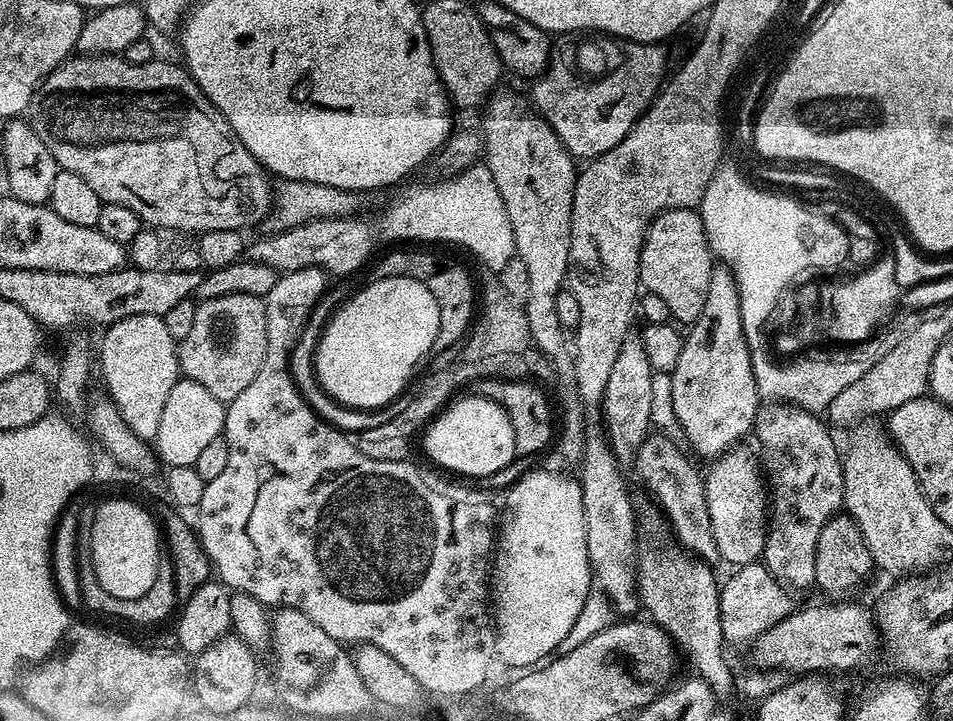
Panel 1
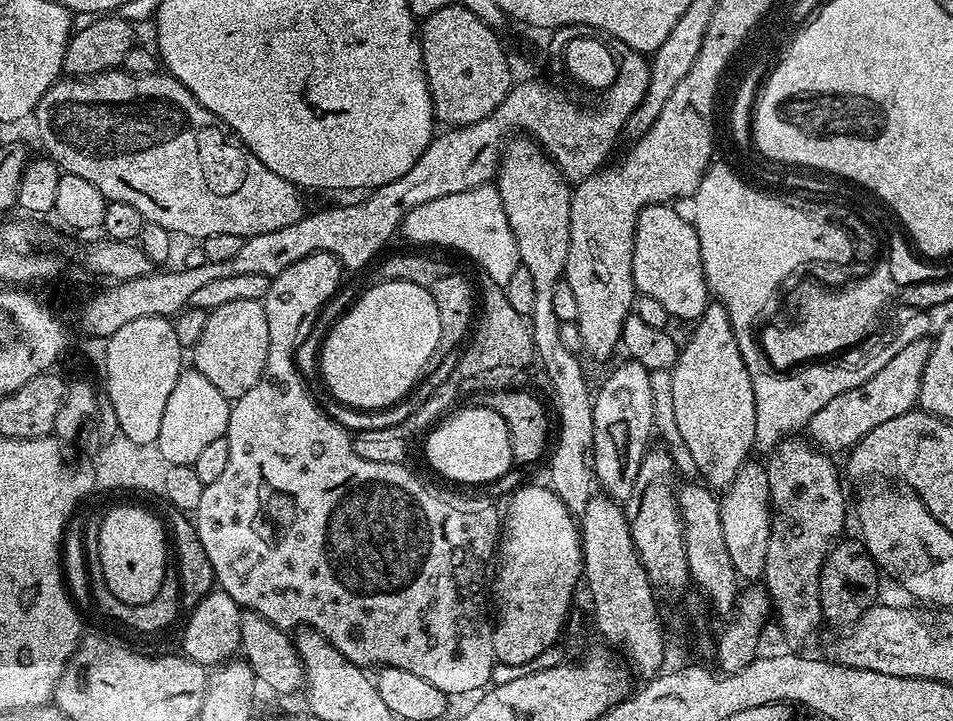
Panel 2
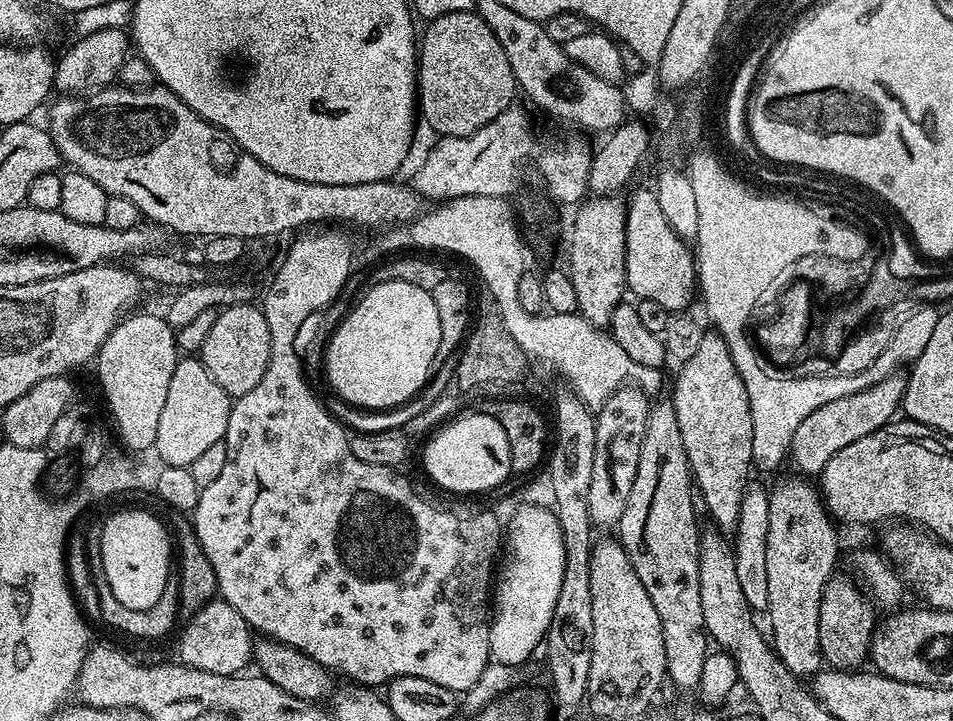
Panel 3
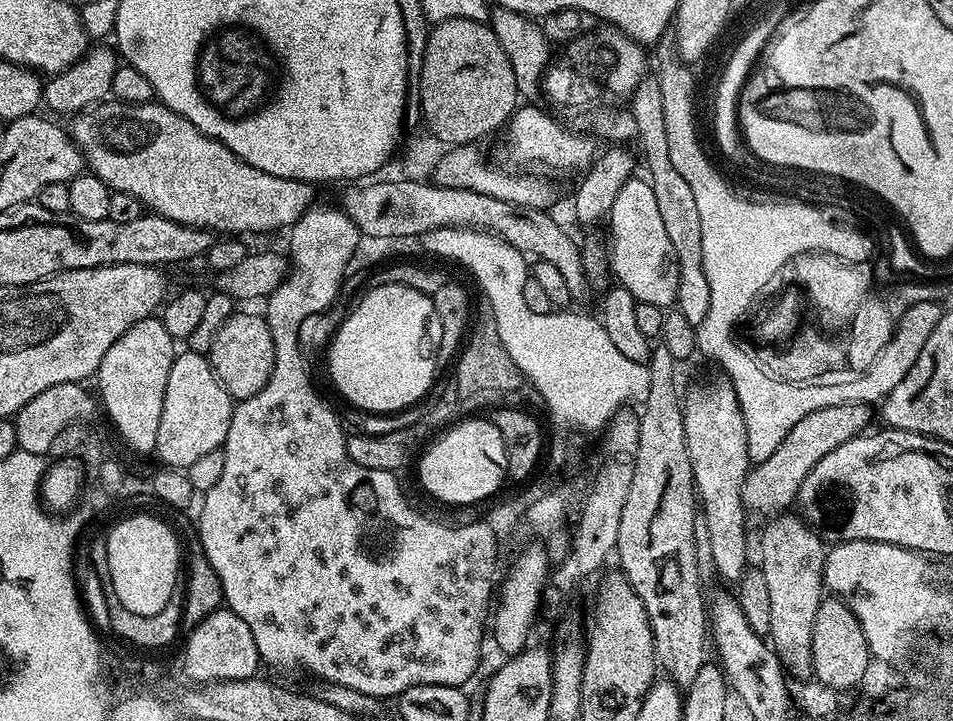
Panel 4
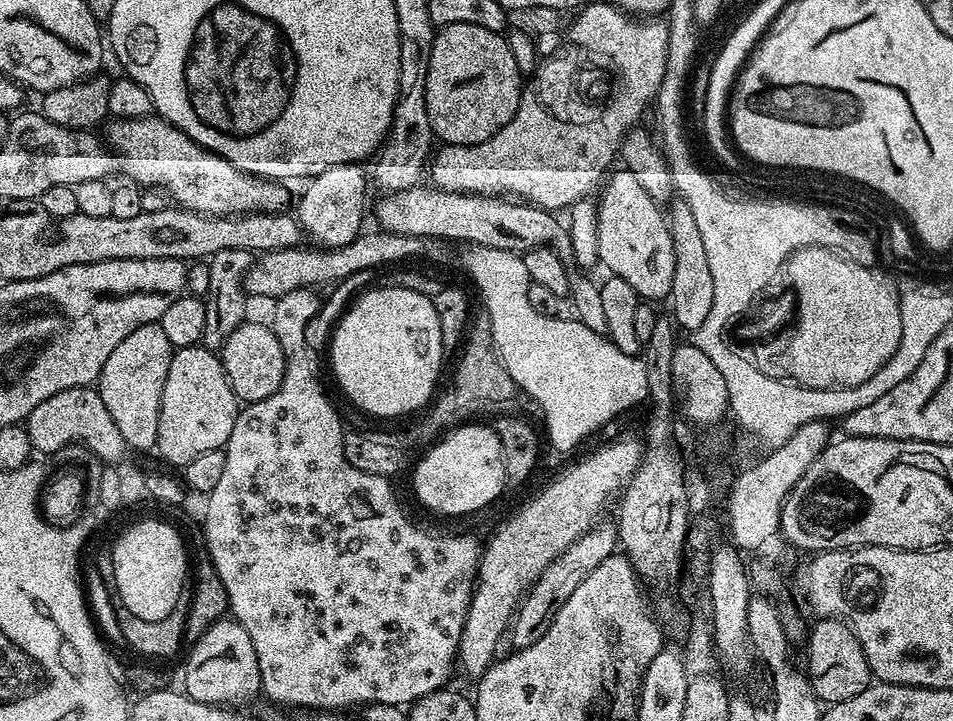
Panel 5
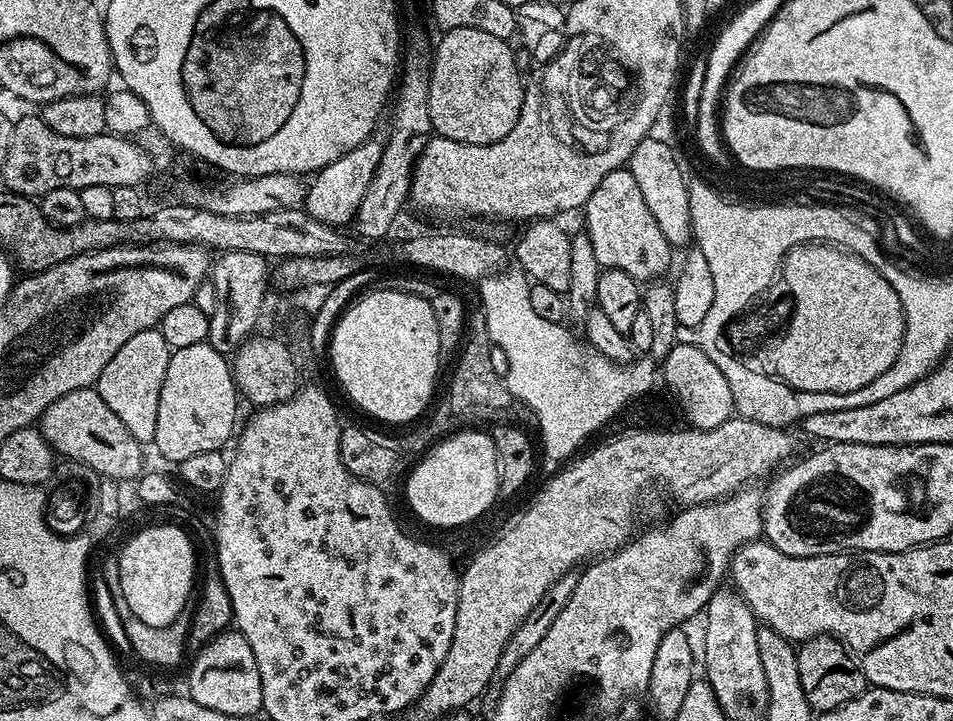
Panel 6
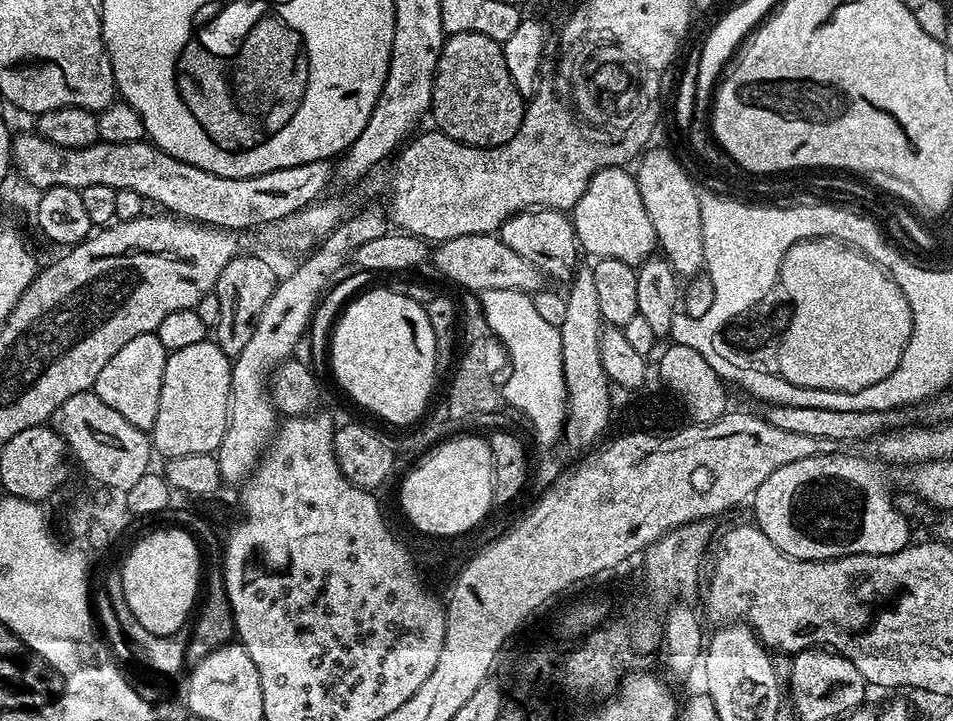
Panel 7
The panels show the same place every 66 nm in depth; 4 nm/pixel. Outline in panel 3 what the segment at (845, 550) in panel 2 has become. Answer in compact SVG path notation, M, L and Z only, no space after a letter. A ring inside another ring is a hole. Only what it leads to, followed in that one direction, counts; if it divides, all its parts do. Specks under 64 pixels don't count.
M833 575L828 584L822 590L822 602L818 606L818 642L820 643L820 655L823 663L832 670L856 670L860 664L869 659L872 646L872 634L874 623L872 624L872 610L868 606L870 600L862 591L861 585L855 579Z

